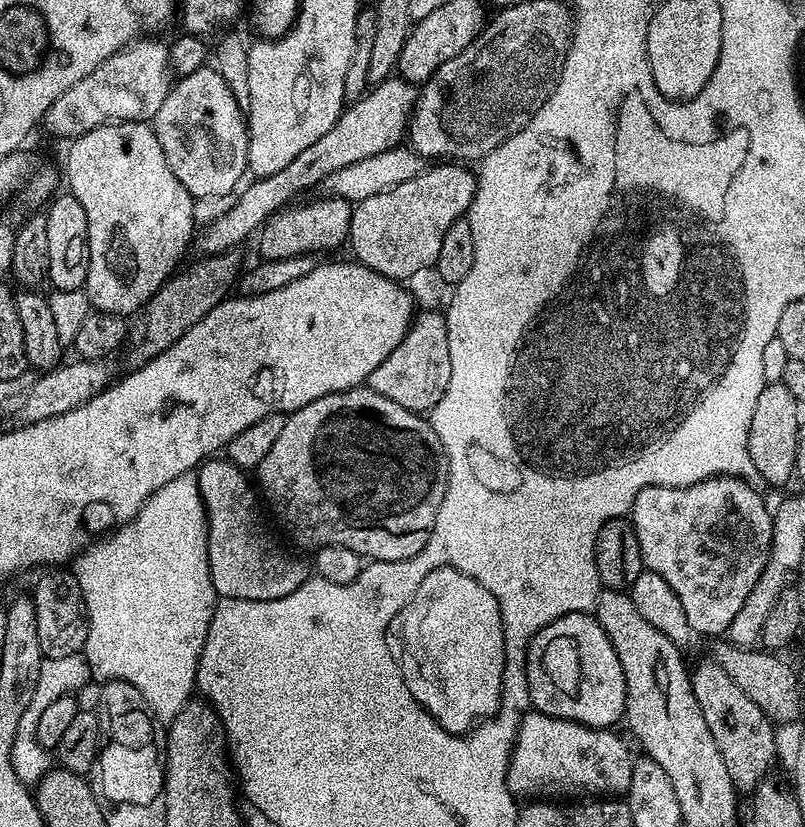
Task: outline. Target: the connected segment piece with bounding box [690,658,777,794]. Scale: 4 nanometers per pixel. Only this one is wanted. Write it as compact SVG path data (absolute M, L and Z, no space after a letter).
M705 658L697 668L691 669L690 675L694 698L698 698L698 706L702 706L702 718L706 718L710 734L714 734L714 742L718 742L718 754L722 754L722 762L726 762L726 770L730 770L732 784L741 793L751 793L771 773L768 771L776 760L777 729L773 721L716 660Z

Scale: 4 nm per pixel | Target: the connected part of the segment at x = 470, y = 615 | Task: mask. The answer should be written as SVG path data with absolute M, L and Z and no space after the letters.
M436 568L426 576L428 580L417 592L416 600L404 608L400 620L396 620L396 636L408 640L408 668L404 668L404 676L408 676L412 692L416 692L448 727L464 731L464 724L472 716L480 712L488 716L488 710L500 704L498 678L504 678L504 623L500 603L486 586L457 568Z

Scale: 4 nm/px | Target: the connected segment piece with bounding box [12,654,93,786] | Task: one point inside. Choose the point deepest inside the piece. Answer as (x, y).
(60, 677)

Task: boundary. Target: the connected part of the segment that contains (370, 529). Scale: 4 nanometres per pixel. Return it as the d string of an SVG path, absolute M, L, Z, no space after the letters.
M361 386L326 394L326 398L318 398L296 412L287 413L286 426L282 426L282 434L278 434L274 447L268 451L266 458L262 458L262 462L254 470L254 476L258 481L259 491L262 496L264 491L277 522L288 531L288 536L294 543L301 544L309 550L322 546L346 546L346 550L354 550L361 558L367 558L369 561L398 562L414 558L426 546L438 510L442 506L442 498L448 492L448 458L444 454L444 443L440 441L438 434L434 434L431 423L421 413L406 410L406 406L398 406L398 402L382 398L382 394L378 394L374 389Z

